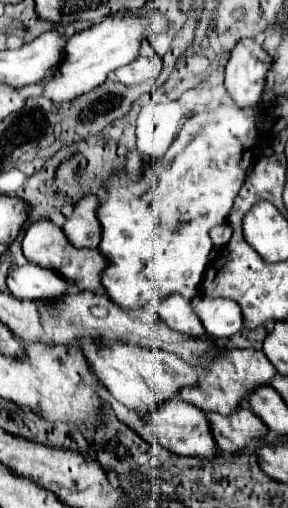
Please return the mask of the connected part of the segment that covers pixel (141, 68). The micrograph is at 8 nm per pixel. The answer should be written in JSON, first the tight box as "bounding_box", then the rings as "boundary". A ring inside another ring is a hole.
{"bounding_box":[114,42,162,86],"boundary":[[[144,42],[144,46],[140,46],[136,62],[118,68],[114,74],[122,84],[132,86],[146,80],[154,80],[160,74],[160,70],[162,70],[162,58],[154,52],[154,48],[148,42]]]}

